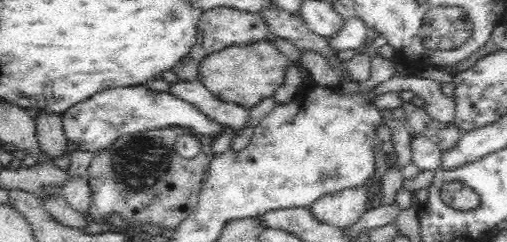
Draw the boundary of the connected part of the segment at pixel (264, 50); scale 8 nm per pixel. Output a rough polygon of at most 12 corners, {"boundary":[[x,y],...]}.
{"boundary":[[273,41],[230,46],[201,62],[218,100],[251,109],[286,84]]}

